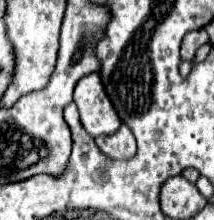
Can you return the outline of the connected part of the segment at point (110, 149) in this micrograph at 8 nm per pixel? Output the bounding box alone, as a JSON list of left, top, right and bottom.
[95,124,137,160]

